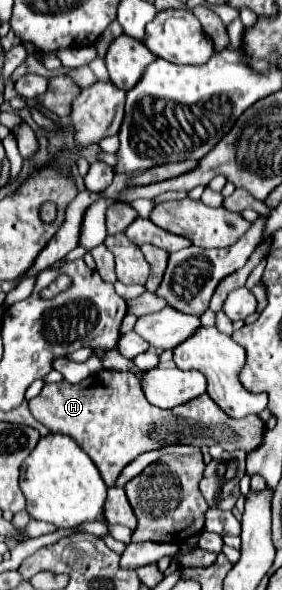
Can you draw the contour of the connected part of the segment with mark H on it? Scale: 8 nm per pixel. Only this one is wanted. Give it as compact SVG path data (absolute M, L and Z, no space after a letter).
M100 370L96 376L88 376L80 384L70 384L66 380L44 384L42 392L30 400L30 412L52 434L68 434L80 442L98 466L106 486L114 486L122 470L144 452L172 444L192 444L198 448L220 444L232 452L238 448L250 452L260 444L264 428L258 416L246 416L240 420L224 416L224 412L212 404L208 394L202 394L180 408L156 408L154 404L148 404L140 376L116 370Z

